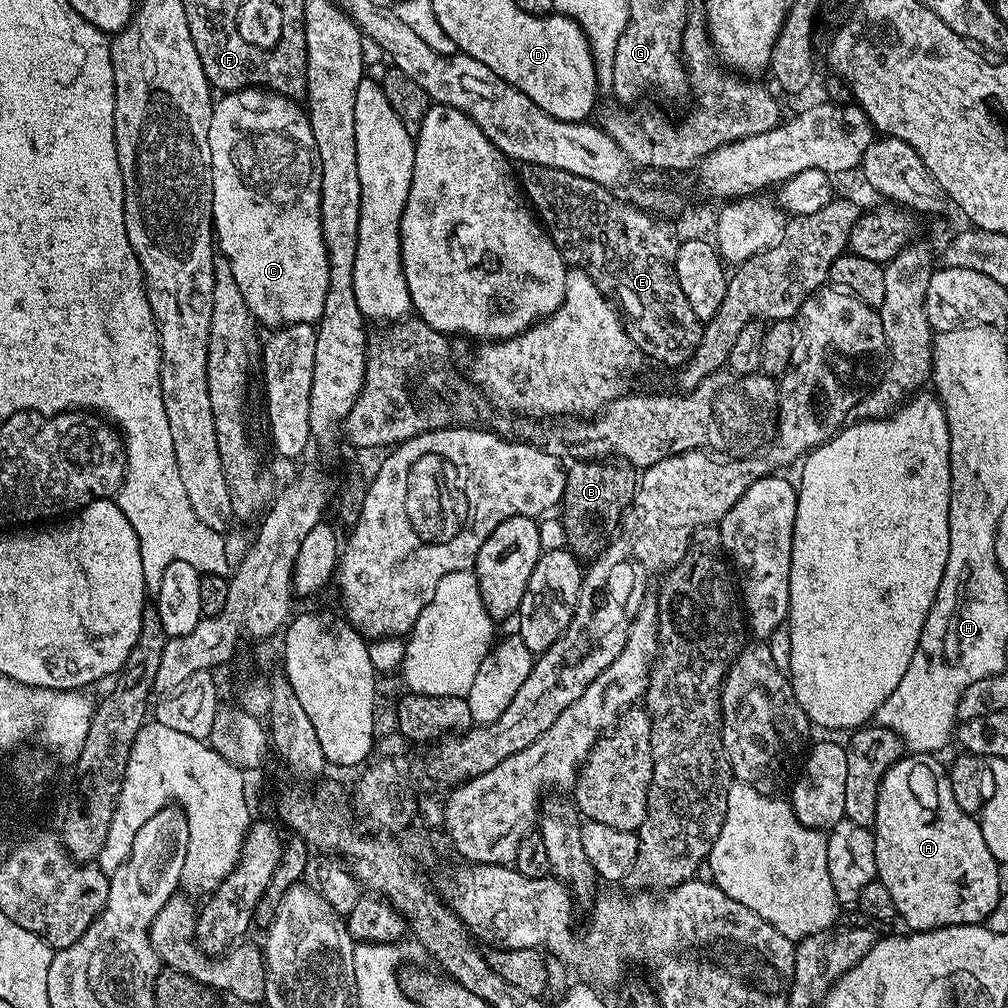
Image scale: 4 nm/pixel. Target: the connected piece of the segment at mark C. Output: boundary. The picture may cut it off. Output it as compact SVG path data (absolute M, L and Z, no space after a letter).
M243 88L241 92L229 92L221 95L212 105L210 118L210 158L212 159L212 224L214 227L214 240L218 245L221 257L227 259L234 282L238 282L238 290L242 290L242 298L252 315L268 330L283 328L289 324L316 324L322 314L322 306L326 302L328 289L328 251L324 245L322 222L320 221L320 178L308 168L300 172L300 176L284 176L284 144L305 144L311 146L314 134L310 130L308 113L300 108L295 99L290 96L281 96L279 92L270 92L263 88Z

